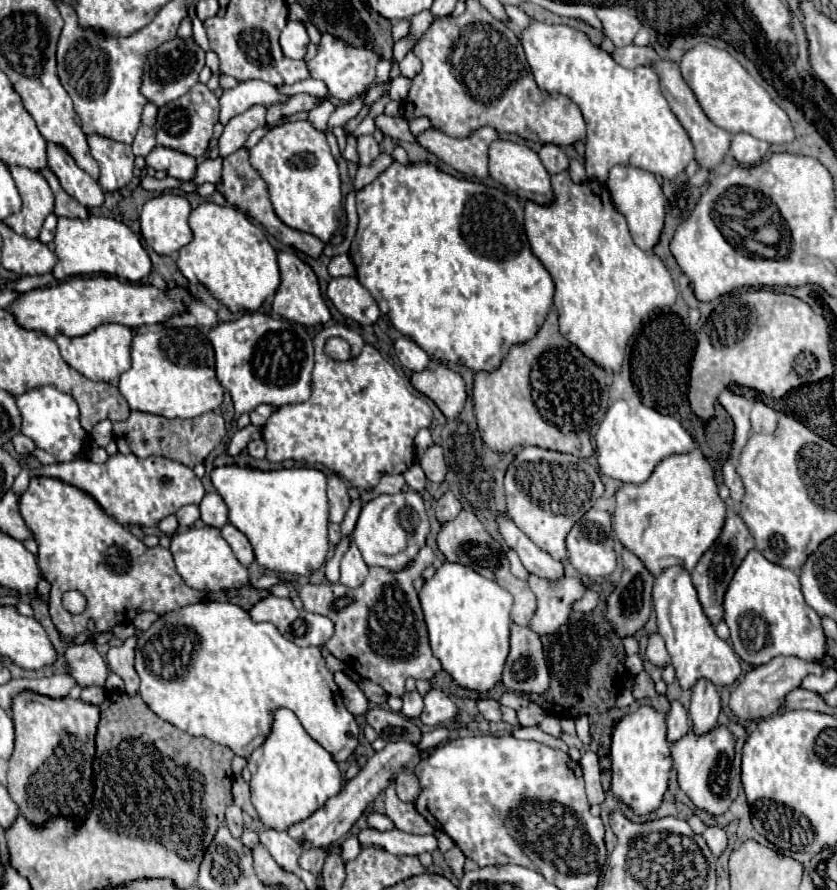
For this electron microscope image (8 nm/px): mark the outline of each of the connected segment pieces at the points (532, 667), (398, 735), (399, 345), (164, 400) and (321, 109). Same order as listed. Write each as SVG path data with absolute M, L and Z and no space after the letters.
M511 627L511 651L501 681L509 691L543 693L549 689L549 669L543 645L539 635L529 627Z
M373 707L365 715L367 723L377 731L377 737L385 743L389 741L409 741L419 743L423 737L423 731L409 719L405 719L399 713L393 713L385 707Z
M399 337L395 341L395 353L397 353L401 365L407 367L409 371L423 371L431 363L429 355L409 337Z
M195 327L181 329L163 329L163 331L147 331L137 333L131 345L133 365L129 371L121 375L119 391L129 403L131 411L145 411L153 415L161 415L167 419L193 419L203 413L215 411L223 403L223 385L215 377L215 355L207 335Z
M323 101L319 107L315 107L315 109L311 109L309 113L307 113L307 121L317 129L317 131L321 131L321 133L327 133L327 119L329 119L329 115L335 111L335 107L329 103L329 101Z

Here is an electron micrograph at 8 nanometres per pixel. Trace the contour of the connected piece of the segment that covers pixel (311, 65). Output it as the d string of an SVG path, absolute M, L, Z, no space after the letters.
M323 35L321 47L317 55L307 63L307 69L313 79L321 79L327 85L329 95L333 99L349 101L355 95L359 97L365 91L365 87L375 79L377 63L379 63L379 55L371 51L371 47L353 49L353 47L347 47L347 43L339 43L339 39L331 39L331 35Z

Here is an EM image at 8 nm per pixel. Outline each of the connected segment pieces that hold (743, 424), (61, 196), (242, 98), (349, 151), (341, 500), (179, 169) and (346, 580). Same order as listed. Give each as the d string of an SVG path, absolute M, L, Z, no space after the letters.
M723 391L719 395L719 403L725 407L725 411L731 415L731 419L735 423L735 439L733 439L733 451L731 451L731 463L735 465L741 449L745 447L745 443L749 439L749 431L751 431L749 415L751 415L753 403L731 391Z
M43 169L41 175L47 179L53 195L55 195L55 215L57 217L69 217L69 219L85 219L89 215L89 211L85 207L81 207L79 203L75 203L75 199L71 199L59 185L57 177L51 173L51 169Z
M259 81L239 83L237 87L223 91L223 95L219 99L221 123L225 125L231 117L247 111L253 105L273 107L273 105L281 105L287 101L289 101L289 95L279 93L279 89L269 83L259 83Z
M347 135L347 145L345 145L345 149L343 149L343 157L345 157L347 161L357 161L357 159L359 159L355 135Z
M337 475L329 477L327 497L329 497L329 521L331 523L341 523L349 505L351 505L351 499L347 495L347 485L341 477L337 477Z
M155 147L145 157L145 165L155 171L165 171L169 177L175 177L179 181L191 181L197 169L197 163L191 155L183 155L167 147Z
M355 543L349 547L349 551L343 555L341 559L341 579L339 583L345 587L359 587L365 577L367 577L367 565L363 563L363 557L359 555L359 549L355 547Z

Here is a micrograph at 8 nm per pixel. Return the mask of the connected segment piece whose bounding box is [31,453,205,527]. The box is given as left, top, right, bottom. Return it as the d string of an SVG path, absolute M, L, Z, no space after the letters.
M117 453L101 465L89 459L75 459L71 463L51 463L31 469L31 477L55 477L85 491L119 525L157 527L161 519L177 513L177 509L183 505L197 505L205 495L201 479L197 479L189 467L163 457L139 459L137 455Z

